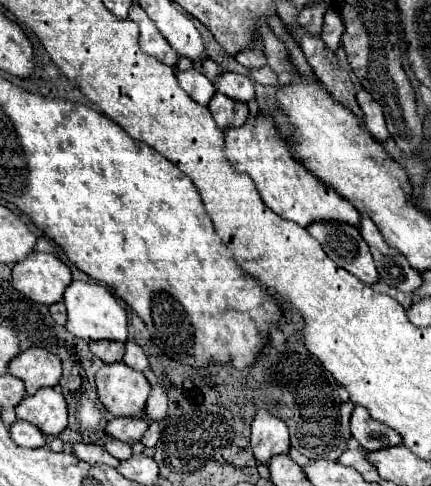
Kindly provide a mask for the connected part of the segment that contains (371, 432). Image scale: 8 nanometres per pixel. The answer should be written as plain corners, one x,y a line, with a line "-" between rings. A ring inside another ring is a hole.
354,407
352,411
352,437
366,451
378,451
402,443
400,433
394,433
388,425
374,421
364,407

